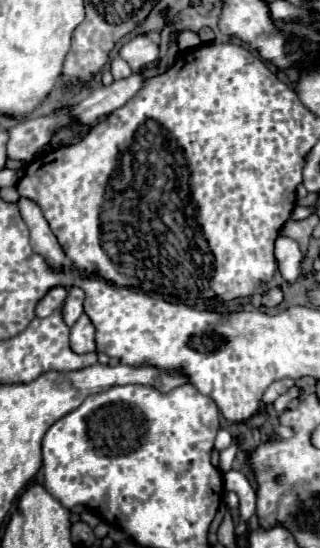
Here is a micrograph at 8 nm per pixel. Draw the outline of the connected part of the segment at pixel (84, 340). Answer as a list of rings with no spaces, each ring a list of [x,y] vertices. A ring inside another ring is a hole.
[[[82,315],[78,319],[78,323],[70,329],[70,349],[78,355],[84,353],[96,353],[96,339],[94,339],[96,331],[92,321],[88,319],[88,315]]]

